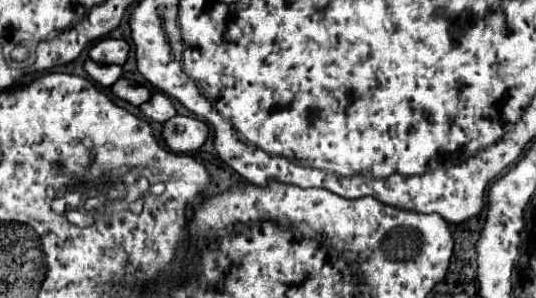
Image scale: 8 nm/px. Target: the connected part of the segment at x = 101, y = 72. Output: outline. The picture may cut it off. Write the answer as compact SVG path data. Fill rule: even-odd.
M93 60L85 62L85 70L101 86L113 86L123 76L123 68L121 66L105 66L105 64L97 64Z

